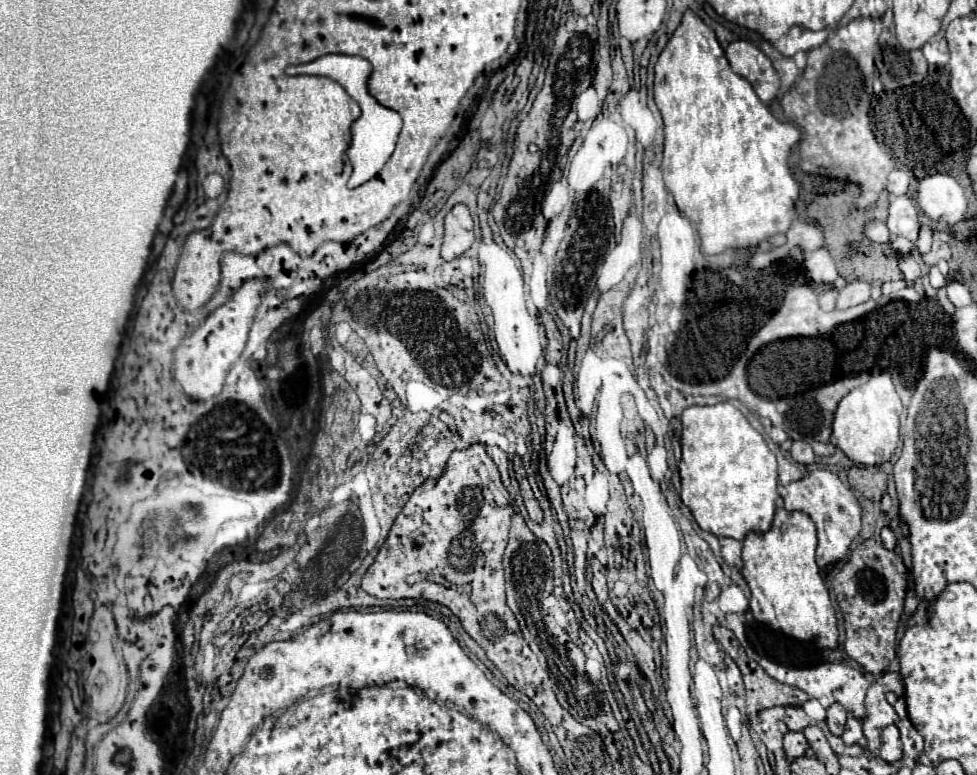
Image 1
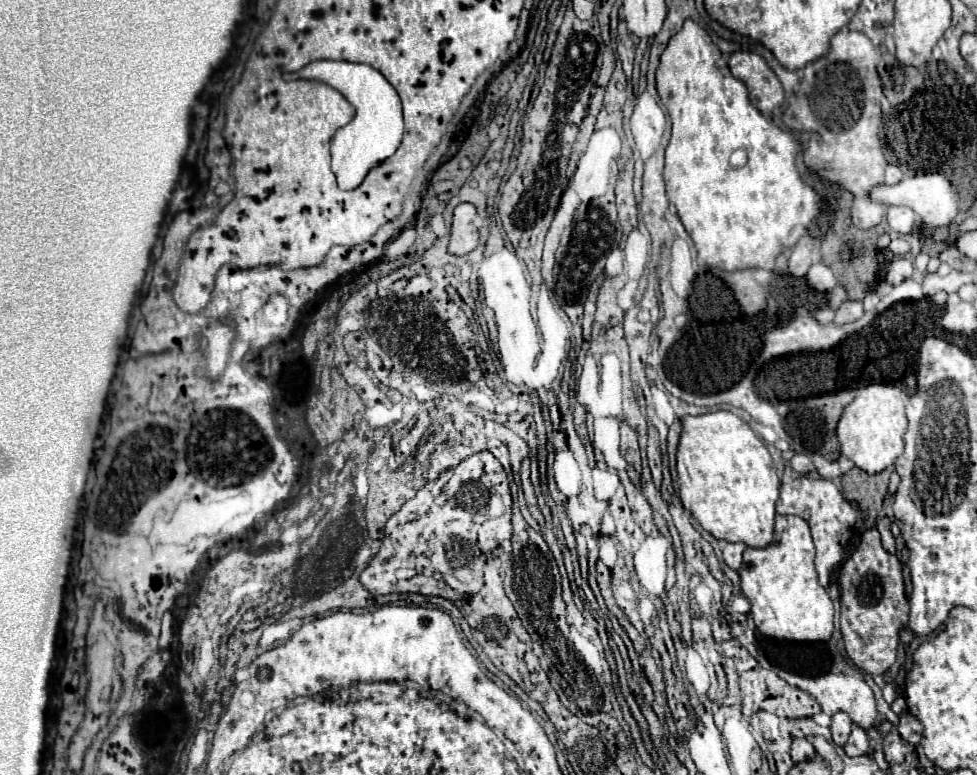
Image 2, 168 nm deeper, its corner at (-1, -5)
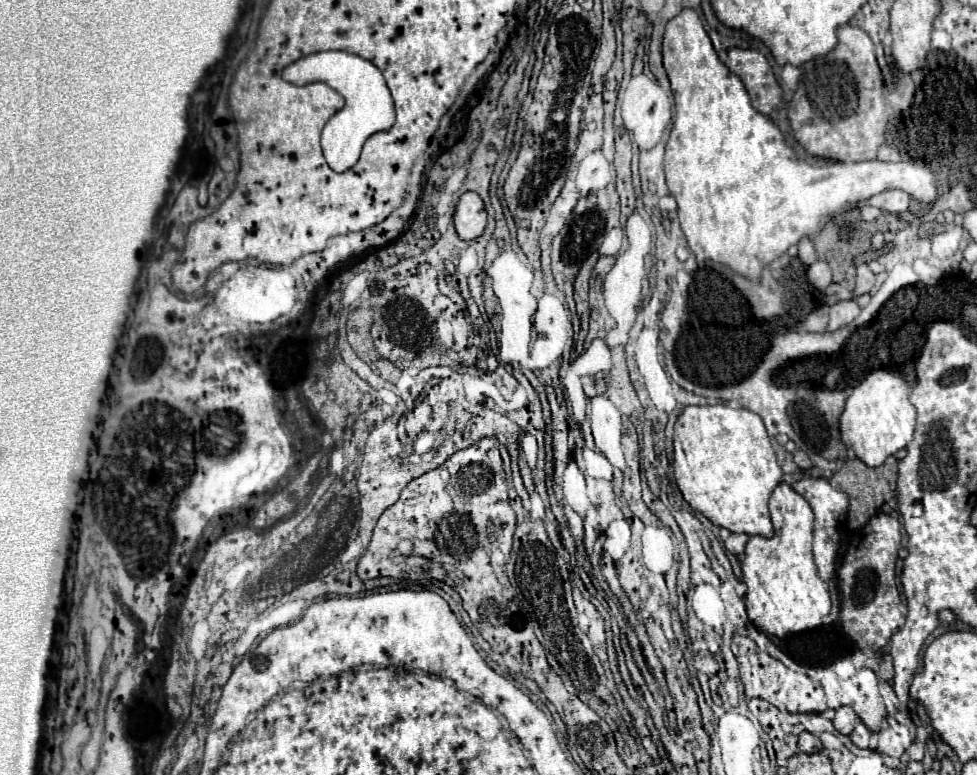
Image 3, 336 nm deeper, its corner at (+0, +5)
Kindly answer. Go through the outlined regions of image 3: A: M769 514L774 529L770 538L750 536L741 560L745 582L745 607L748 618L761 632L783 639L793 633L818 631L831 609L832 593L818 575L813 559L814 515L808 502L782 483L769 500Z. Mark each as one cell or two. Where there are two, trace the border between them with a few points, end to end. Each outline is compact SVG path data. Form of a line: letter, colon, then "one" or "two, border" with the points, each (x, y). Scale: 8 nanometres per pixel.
A: one

